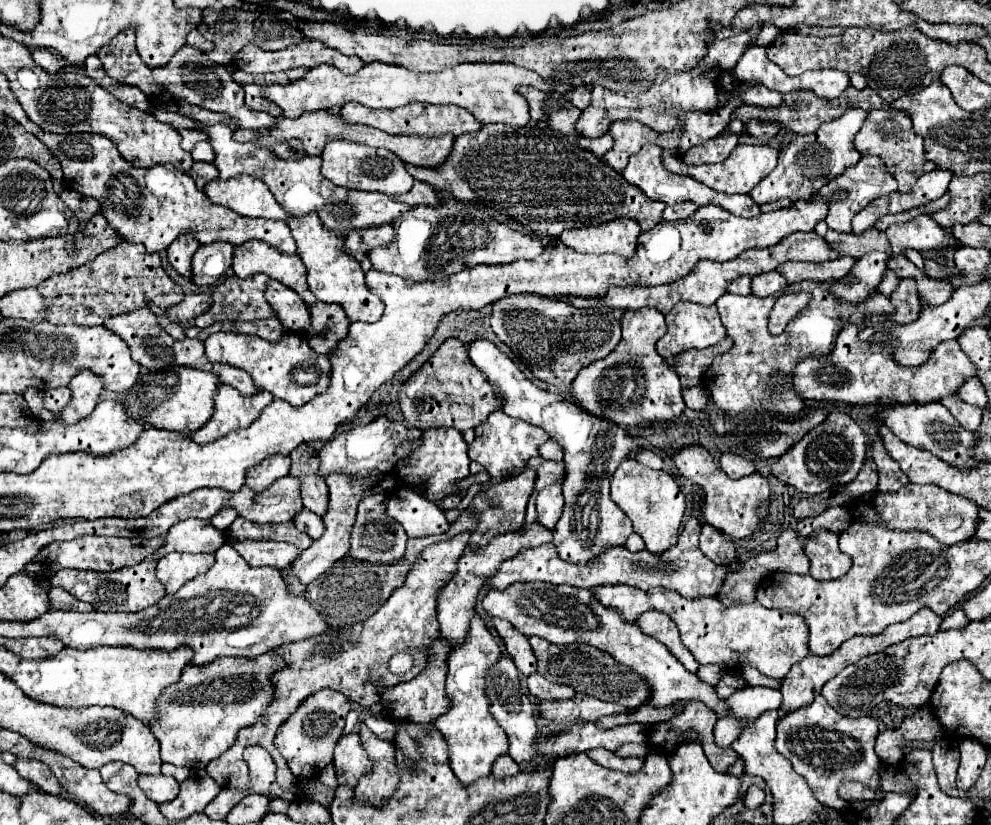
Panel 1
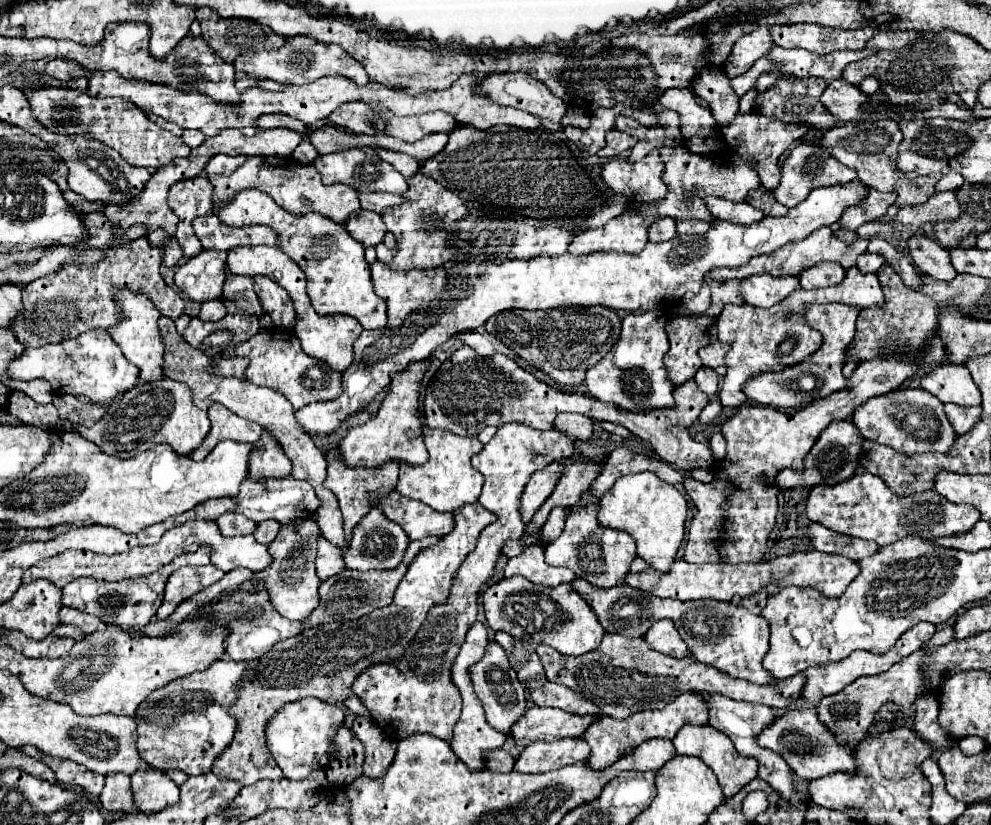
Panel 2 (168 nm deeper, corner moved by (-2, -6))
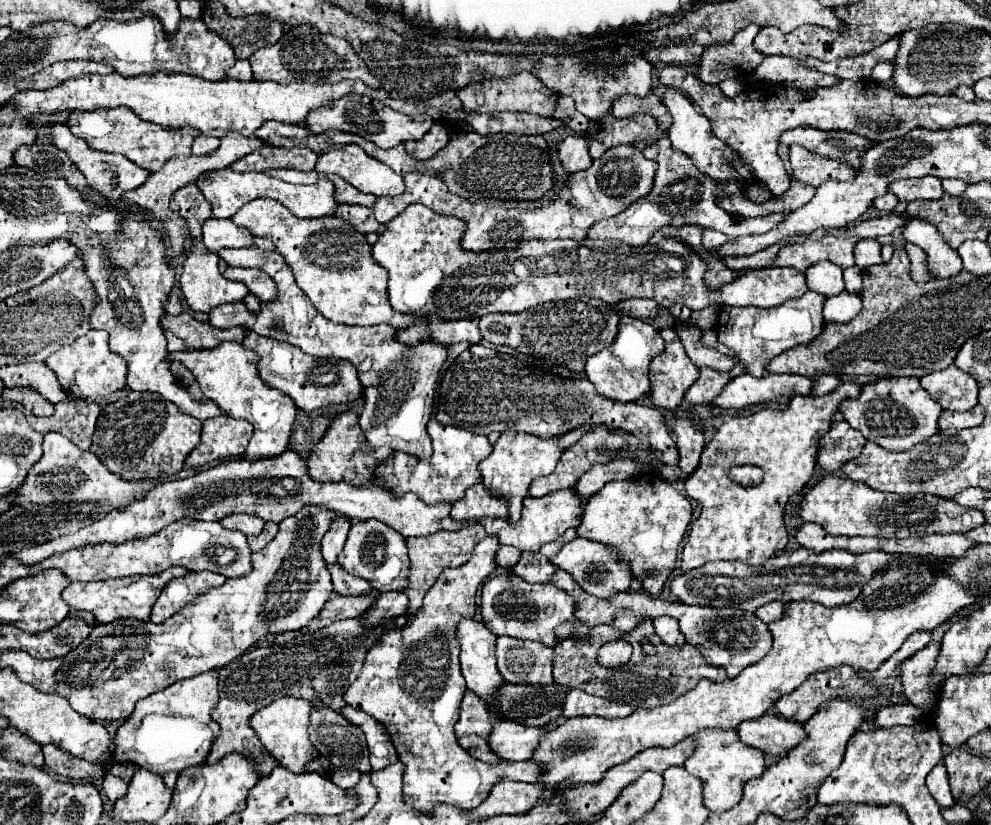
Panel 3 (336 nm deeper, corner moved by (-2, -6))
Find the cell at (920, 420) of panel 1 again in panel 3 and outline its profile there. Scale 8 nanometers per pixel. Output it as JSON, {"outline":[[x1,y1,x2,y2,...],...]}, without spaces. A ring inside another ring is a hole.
{"outline":[[880,378,876,382,864,384,858,398,840,402,838,410,854,430,862,432,866,440,876,442,886,450,902,452,910,450,918,442,924,442,938,432,942,406,938,406,938,402,934,402,924,392,918,378]]}

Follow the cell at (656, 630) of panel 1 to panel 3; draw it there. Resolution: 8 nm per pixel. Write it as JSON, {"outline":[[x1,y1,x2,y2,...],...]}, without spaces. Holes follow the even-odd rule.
{"outline":[[670,616,654,618,654,628,656,628,656,634,664,640,664,644,668,644,668,646,682,646,684,644,684,636,680,634,676,618,670,618]]}

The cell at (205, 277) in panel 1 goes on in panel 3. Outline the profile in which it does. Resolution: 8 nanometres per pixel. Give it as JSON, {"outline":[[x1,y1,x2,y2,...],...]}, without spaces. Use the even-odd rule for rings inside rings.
{"outline":[[192,252,184,260,180,286,188,306,194,312,210,312,224,302,240,302,248,294,242,282,226,280,218,270,218,254]]}

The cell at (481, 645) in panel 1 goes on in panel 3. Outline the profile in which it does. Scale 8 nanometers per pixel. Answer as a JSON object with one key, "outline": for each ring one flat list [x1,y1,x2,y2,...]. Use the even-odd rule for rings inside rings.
{"outline":[[466,692,462,706,460,706,460,720,456,722,456,736,462,734,480,734,488,736,492,730,490,714,482,700,474,692]]}

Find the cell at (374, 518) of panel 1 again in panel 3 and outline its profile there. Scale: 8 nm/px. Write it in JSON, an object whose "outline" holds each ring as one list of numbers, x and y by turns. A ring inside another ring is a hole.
{"outline":[[366,520,366,522,352,524,344,550,338,556,338,564,348,574,368,580,370,586,378,592,386,592,386,590,404,592,408,588,410,558,408,558,408,550,406,550,406,538,402,534,398,534,394,528,390,528,378,520]]}

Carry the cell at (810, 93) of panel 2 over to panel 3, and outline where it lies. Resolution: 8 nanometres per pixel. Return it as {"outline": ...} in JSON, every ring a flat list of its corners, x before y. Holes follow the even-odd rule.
{"outline":[[770,56,764,58,762,64,756,68,756,78,762,78,764,82,770,84,786,84,786,86,832,86,838,84,840,80,822,74,814,68,804,66,796,58,786,58,786,56]]}

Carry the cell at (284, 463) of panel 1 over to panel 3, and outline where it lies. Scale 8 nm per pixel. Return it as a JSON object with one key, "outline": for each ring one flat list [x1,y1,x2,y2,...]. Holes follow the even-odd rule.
{"outline":[[220,342,220,346,214,346,214,350,194,350,186,348,180,352,170,352,168,362,180,362,184,364,196,378,200,390,206,398,216,402,222,410,226,410,228,416,244,418,254,426,254,438,250,440,244,458,256,460,256,458,274,458,280,456,290,442,290,430,296,420,296,406,290,396,278,392,276,388,266,386,262,378,258,376,256,364,258,354,252,350,246,350,238,342]]}

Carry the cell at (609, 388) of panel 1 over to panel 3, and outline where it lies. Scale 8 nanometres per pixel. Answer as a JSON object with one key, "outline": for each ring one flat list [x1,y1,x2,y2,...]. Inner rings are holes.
{"outline":[[620,316,618,334,614,342,602,352,598,352,596,356,590,356,584,370,590,382,596,386,596,390,604,394,606,398,614,398,618,402,634,402,634,400,644,398,650,392,648,364,662,350,664,350,664,340,654,326,638,318]]}

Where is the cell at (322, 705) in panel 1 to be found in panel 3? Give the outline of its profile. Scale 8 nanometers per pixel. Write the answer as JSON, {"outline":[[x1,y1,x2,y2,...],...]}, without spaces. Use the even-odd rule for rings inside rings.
{"outline":[[284,696,274,700,272,704,264,706,262,710,258,710,252,718,250,718,250,726,256,730,262,746,278,760,280,766,300,774,304,772,304,766,308,762,312,762,318,752,312,746,312,742,308,740,308,714,310,714,312,704,308,700,300,700,300,698,292,698,292,696]]}

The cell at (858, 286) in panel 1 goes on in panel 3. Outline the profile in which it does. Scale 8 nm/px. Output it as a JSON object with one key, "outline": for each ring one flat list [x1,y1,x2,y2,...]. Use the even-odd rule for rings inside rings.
{"outline":[[860,240,858,246,854,246,856,266,864,270,864,268,868,268,872,264,882,263,881,248,878,240]]}

